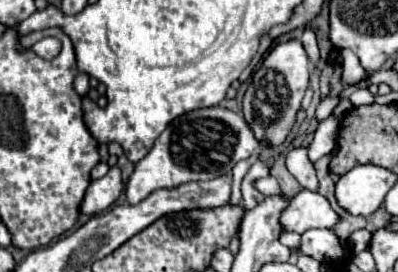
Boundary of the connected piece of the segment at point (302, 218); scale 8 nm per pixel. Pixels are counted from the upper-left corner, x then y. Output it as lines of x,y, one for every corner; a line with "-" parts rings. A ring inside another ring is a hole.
302,190
290,200
290,206
282,212
282,224
290,232
304,234
310,228
332,228
340,222
340,216
332,210
330,202
310,190

